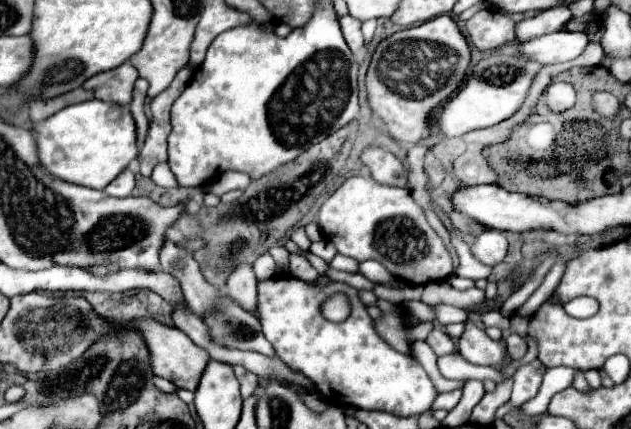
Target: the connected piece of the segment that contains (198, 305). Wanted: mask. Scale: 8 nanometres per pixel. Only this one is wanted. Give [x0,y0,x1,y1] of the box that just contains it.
[159,239,217,317]

